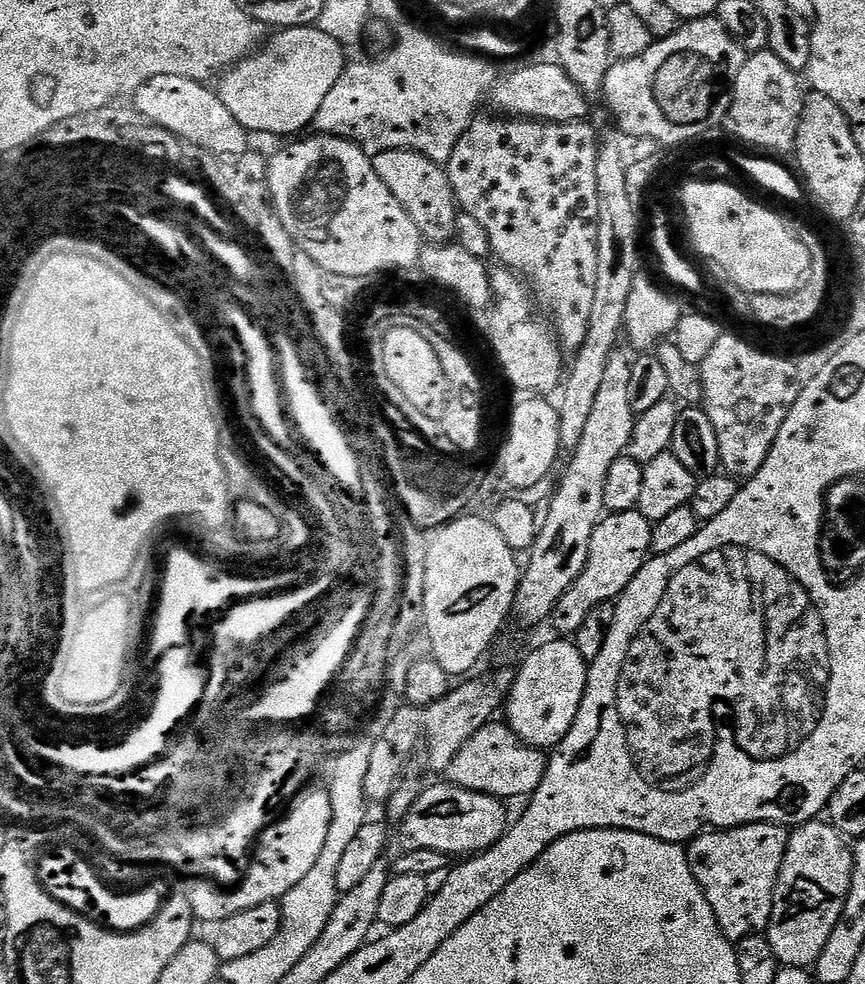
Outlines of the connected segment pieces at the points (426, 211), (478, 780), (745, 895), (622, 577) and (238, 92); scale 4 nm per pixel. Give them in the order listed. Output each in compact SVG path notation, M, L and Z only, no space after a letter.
M398 150L375 153L372 156L372 165L378 178L382 178L382 182L386 182L390 194L394 194L394 198L398 198L398 202L402 202L406 214L410 214L410 218L414 218L425 241L436 246L443 246L457 239L458 205L445 165L436 164L430 158L417 152L399 152Z
M496 723L482 726L482 730L466 742L466 746L458 752L458 758L454 758L449 766L447 779L459 788L481 792L505 802L511 802L515 796L531 797L548 772L548 756L541 749L521 742L507 723Z
M743 824L737 828L705 831L687 845L690 870L698 886L706 894L714 910L714 918L718 918L718 926L728 940L735 942L747 936L763 933L767 929L772 917L774 890L778 882L782 858L786 854L789 835L789 829L778 824Z
M638 510L630 512L614 512L605 515L590 538L590 554L586 558L586 566L582 574L558 598L558 606L552 611L551 627L557 628L557 633L574 634L582 622L586 622L586 614L594 610L594 606L613 603L624 593L624 588L642 570L644 563L650 559L652 552L653 521L646 519Z
M319 26L286 28L277 31L275 35L272 41L269 39L263 45L264 49L261 47L253 51L223 73L218 91L222 102L226 102L226 110L230 110L230 114L234 114L234 118L238 118L240 125L247 128L249 133L265 132L268 136L292 136L311 125L322 107L322 102L326 102L326 96L342 78L346 67L343 48L345 45L323 32Z

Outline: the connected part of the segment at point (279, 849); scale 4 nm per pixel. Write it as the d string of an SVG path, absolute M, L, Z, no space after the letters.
M304 786L292 800L292 805L288 808L288 813L281 818L277 824L272 824L268 829L259 833L254 844L254 851L250 856L247 873L239 884L225 890L221 885L207 878L188 878L183 882L182 895L190 901L190 910L197 921L205 920L209 926L215 926L223 922L226 918L234 918L234 914L242 914L242 910L254 910L254 906L280 902L284 895L294 886L301 882L302 878L314 867L314 862L318 862L318 854L322 854L322 845L326 842L326 834L330 834L330 822L332 821L332 802L330 792L327 787L308 788Z

